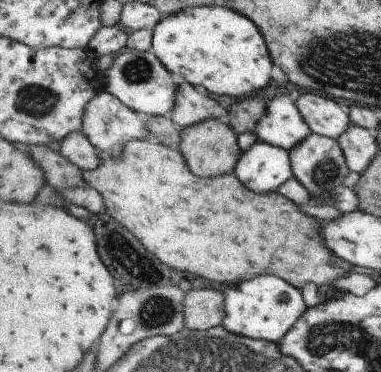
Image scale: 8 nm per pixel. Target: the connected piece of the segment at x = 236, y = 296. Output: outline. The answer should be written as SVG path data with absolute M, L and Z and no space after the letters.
M259 276L239 286L233 286L225 294L223 326L236 335L279 343L305 314L305 310L307 304L297 288L277 276Z

